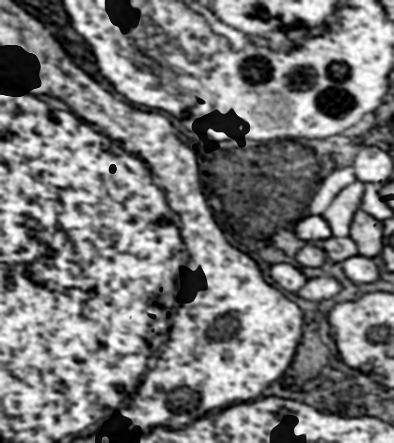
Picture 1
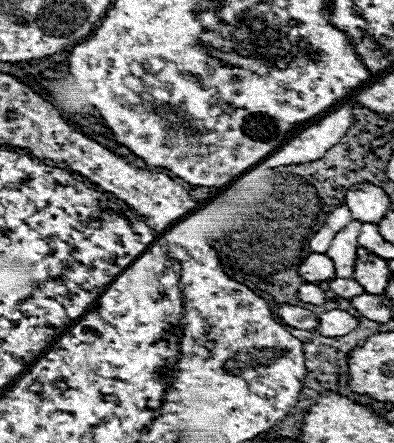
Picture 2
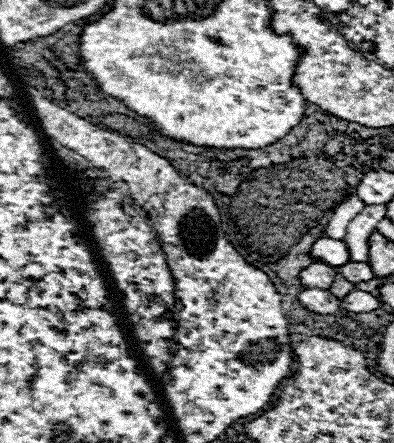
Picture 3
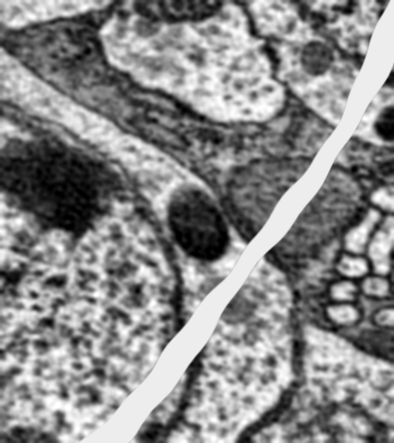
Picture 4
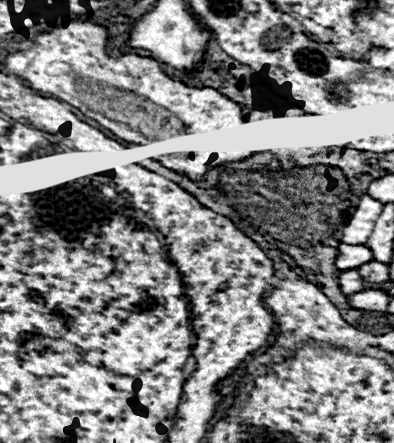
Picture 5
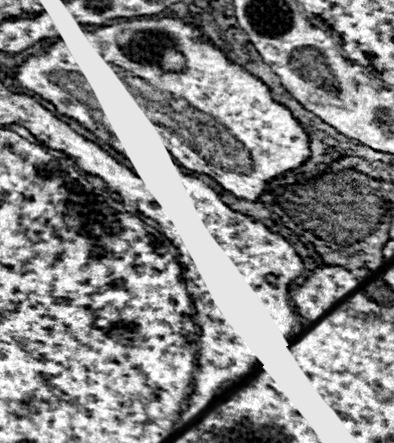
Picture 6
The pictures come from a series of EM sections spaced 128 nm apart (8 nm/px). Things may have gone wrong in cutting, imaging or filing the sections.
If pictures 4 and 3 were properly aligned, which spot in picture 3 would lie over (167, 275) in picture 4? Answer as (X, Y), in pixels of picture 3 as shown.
(167, 289)

